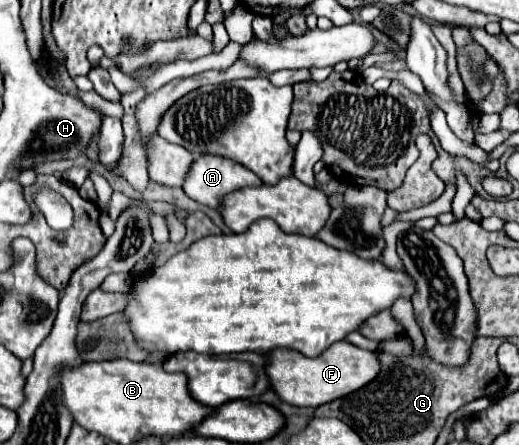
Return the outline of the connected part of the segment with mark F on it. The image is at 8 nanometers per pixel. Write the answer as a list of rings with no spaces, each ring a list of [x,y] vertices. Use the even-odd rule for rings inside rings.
[[[339,341],[325,349],[319,357],[311,359],[303,353],[291,349],[275,349],[269,353],[267,373],[271,379],[271,389],[287,403],[297,407],[319,407],[331,403],[339,397],[349,395],[373,381],[381,371],[381,363],[375,351],[359,349],[349,341]]]

